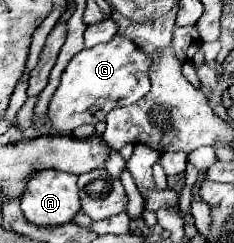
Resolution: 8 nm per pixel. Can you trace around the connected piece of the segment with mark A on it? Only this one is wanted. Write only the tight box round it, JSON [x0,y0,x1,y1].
[21,170,81,226]

